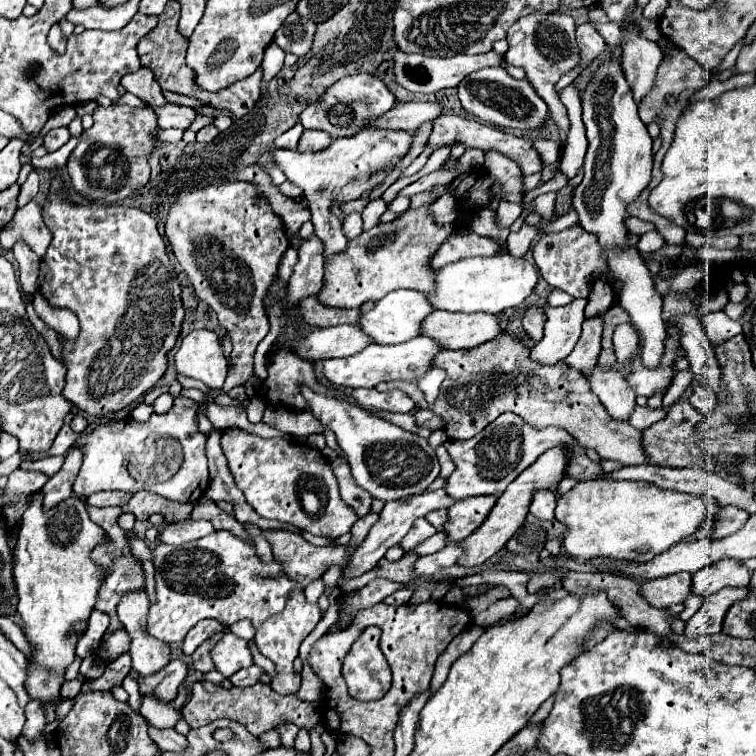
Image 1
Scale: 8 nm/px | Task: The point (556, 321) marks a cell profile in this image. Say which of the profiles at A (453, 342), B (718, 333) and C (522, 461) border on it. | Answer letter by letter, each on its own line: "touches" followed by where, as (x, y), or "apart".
A: apart
B: apart
C: apart

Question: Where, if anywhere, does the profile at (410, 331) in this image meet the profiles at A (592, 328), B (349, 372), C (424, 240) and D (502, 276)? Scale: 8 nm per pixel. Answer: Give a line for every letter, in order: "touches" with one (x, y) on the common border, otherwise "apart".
A: apart
B: touches (398, 343)
C: touches (398, 289)
D: touches (430, 301)

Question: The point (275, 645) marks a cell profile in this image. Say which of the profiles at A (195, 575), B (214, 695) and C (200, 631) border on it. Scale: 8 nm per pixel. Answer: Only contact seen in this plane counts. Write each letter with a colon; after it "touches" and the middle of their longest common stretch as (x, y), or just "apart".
A: touches (282, 609)
B: touches (279, 692)
C: apart

